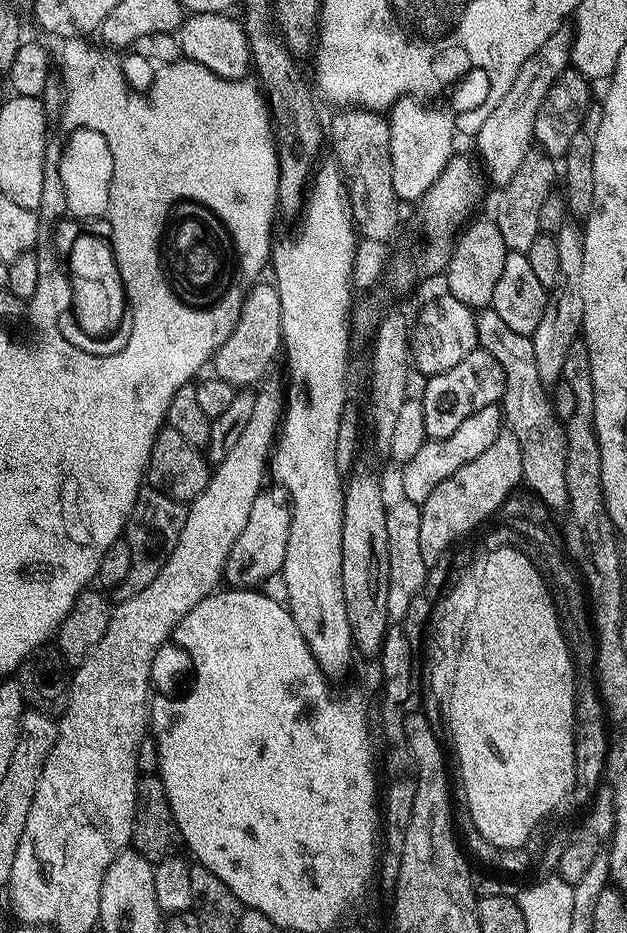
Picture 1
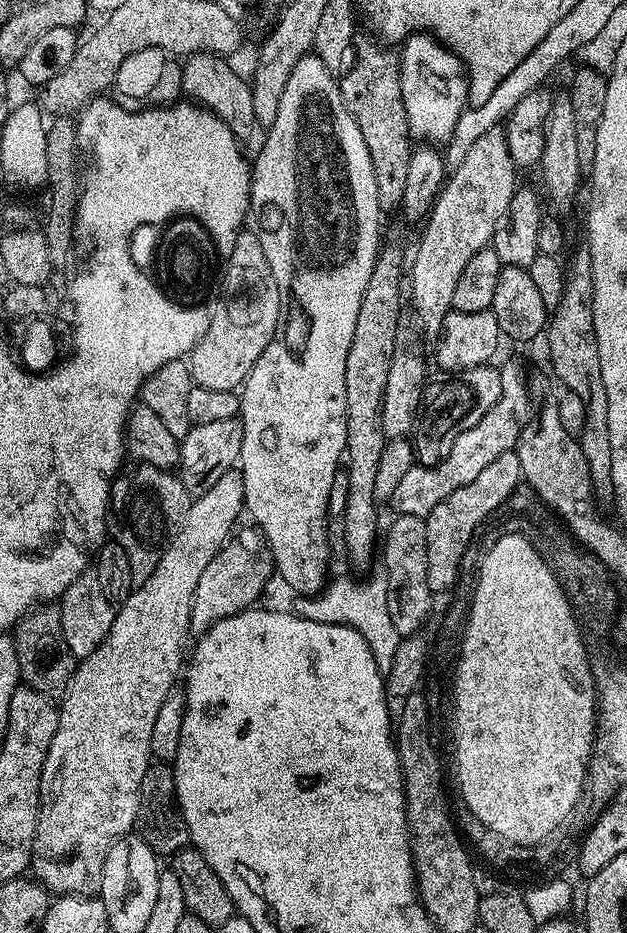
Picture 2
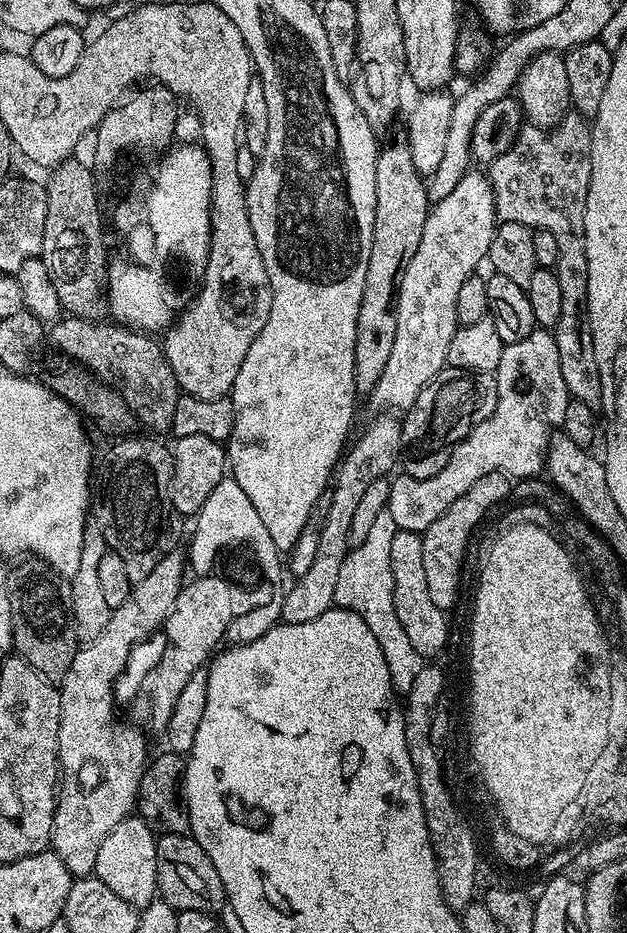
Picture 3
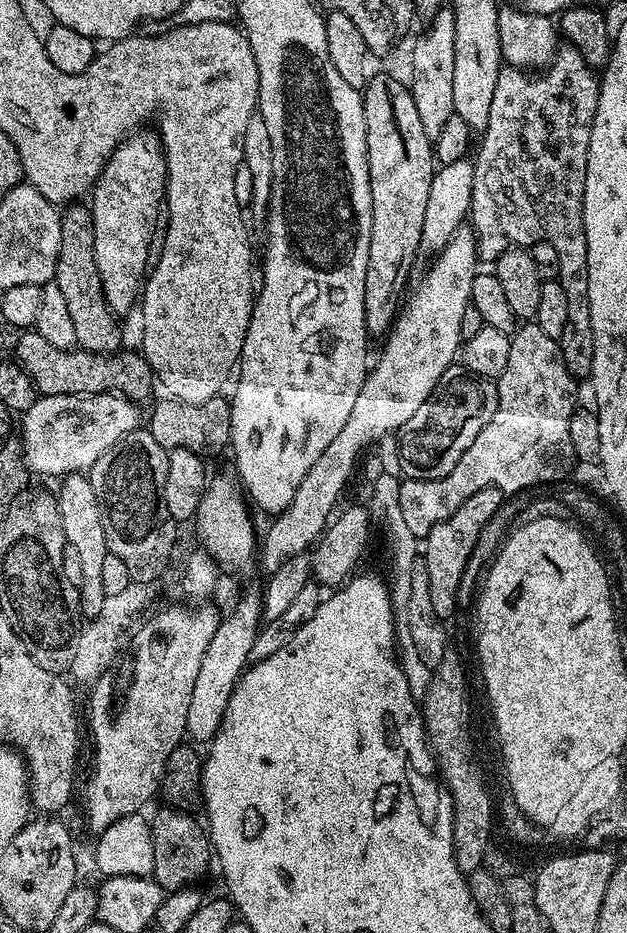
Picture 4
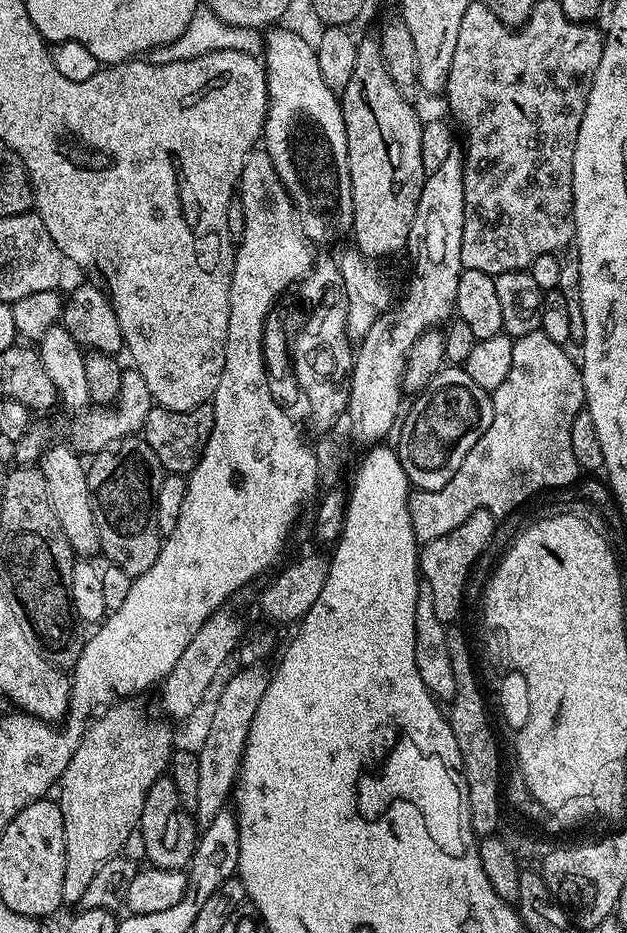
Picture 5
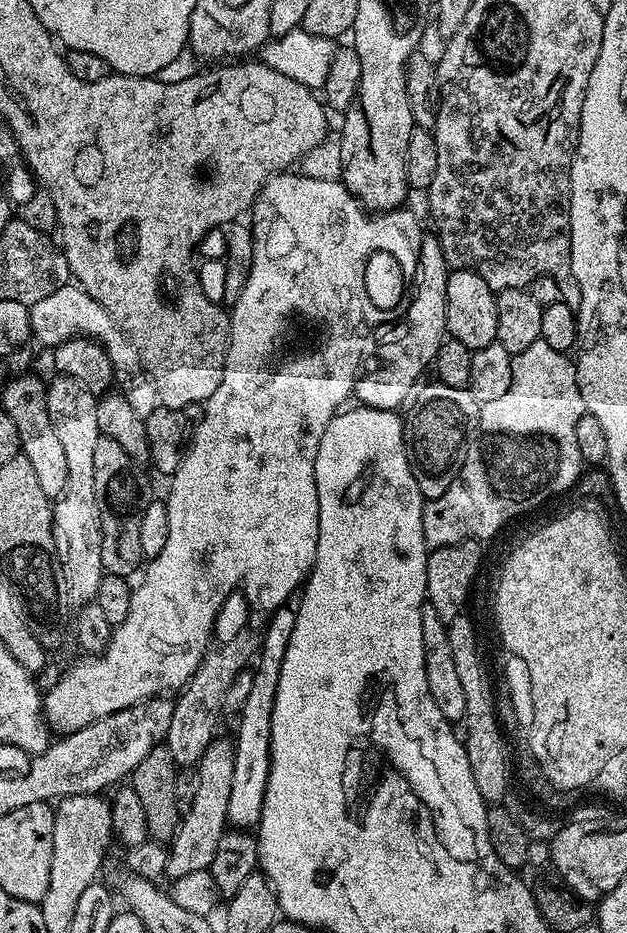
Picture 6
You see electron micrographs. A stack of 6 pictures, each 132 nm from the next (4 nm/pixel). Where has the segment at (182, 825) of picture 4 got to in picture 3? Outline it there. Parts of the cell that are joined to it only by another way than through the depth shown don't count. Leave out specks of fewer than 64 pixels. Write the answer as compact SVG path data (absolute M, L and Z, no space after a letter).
M166 834L156 842L156 890L159 899L165 900L177 912L202 910L213 914L225 907L226 897L222 878L214 870L214 862L206 858L206 850L190 834Z

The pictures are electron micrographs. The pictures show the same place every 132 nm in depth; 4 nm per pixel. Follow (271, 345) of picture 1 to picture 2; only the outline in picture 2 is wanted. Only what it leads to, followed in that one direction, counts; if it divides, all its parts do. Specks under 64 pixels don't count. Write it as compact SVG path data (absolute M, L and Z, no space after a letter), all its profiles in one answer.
M252 230L241 231L234 242L234 250L222 268L222 280L223 276L224 316L228 320L213 318L187 361L195 387L231 392L243 385L254 362L262 358L262 350L275 338L282 323L282 293L266 254L262 254L260 239Z

